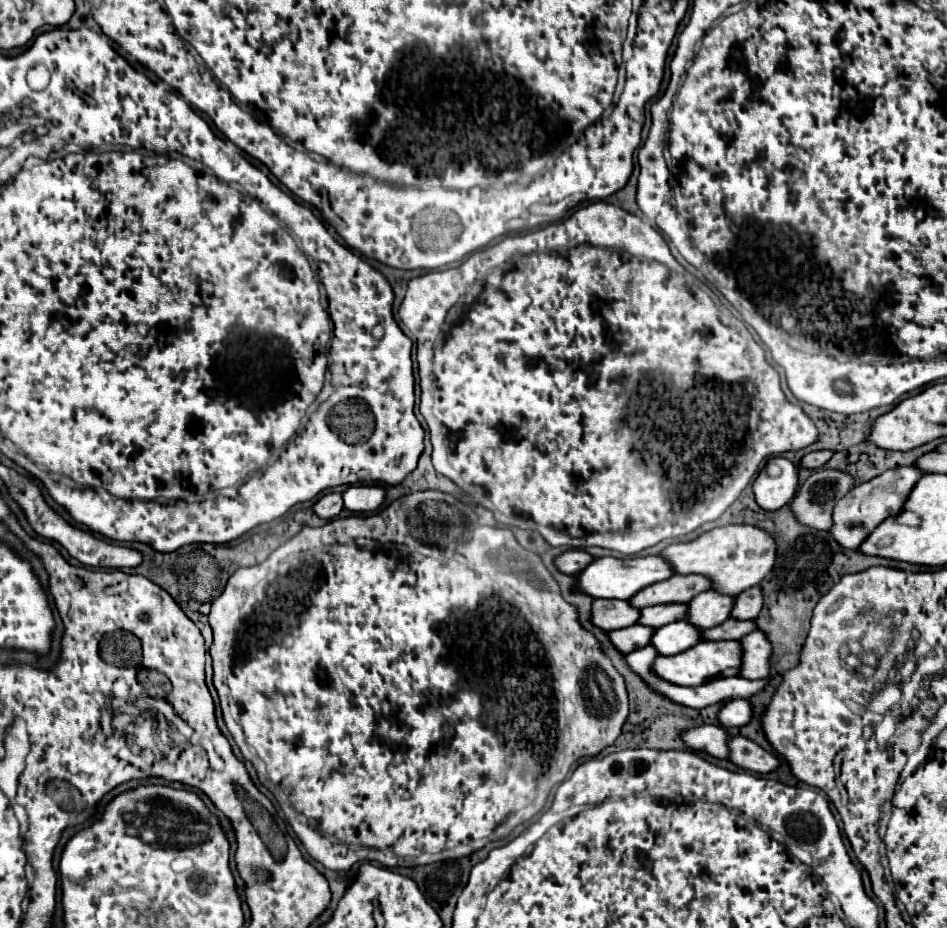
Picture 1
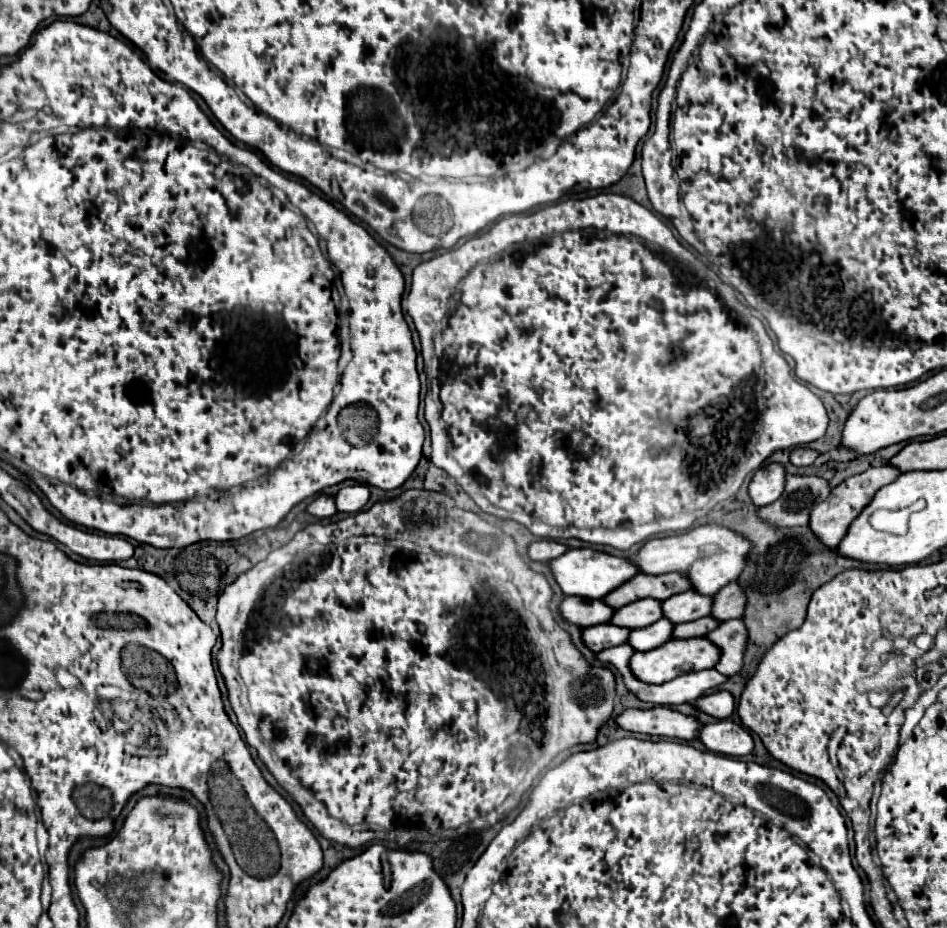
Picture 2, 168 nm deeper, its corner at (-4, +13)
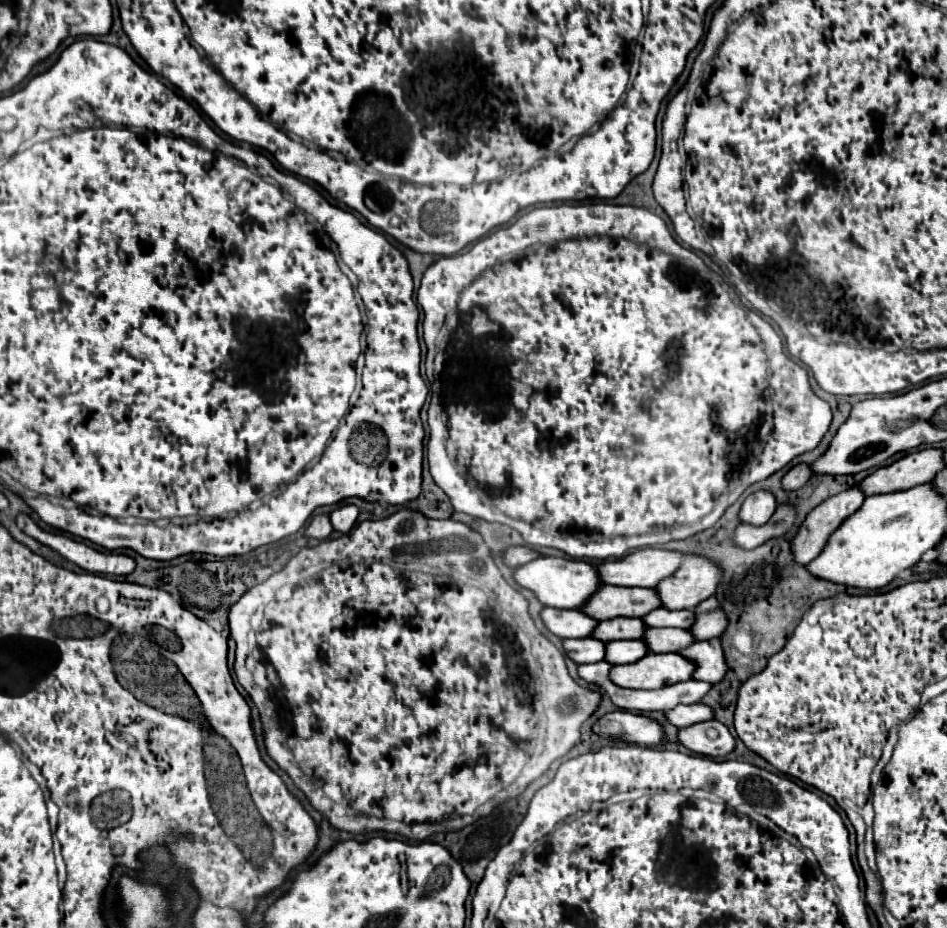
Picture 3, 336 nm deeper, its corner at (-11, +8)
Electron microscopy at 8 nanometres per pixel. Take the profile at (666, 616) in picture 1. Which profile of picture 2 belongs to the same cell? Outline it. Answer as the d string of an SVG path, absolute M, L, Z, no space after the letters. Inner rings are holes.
M645 598L645 600L631 602L631 604L615 610L609 622L613 626L635 630L635 628L645 628L645 626L657 622L661 616L663 616L663 612L659 610L659 602Z

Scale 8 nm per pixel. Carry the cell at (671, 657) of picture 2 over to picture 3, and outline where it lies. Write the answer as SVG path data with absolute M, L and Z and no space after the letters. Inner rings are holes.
M680 653L646 655L630 665L616 665L610 671L610 679L628 689L658 689L672 683L692 679L696 663Z

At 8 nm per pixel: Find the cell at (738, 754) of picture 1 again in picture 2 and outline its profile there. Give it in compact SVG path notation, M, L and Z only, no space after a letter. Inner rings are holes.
M719 720L719 722L701 726L697 740L709 752L715 752L715 754L727 752L727 756L745 756L753 750L751 734L733 720Z

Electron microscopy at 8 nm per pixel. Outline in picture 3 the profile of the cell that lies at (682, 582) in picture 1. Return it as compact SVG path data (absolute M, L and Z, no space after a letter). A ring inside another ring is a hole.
M602 585L582 611L598 621L606 621L614 617L644 617L658 607L662 607L662 603L658 603L658 591L654 589Z

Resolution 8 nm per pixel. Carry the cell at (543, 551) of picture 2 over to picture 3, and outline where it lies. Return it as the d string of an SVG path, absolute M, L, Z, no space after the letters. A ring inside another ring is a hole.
M508 547L506 553L504 553L504 563L508 567L522 567L524 563L530 563L534 561L536 557L540 557L540 553L532 551L530 547Z

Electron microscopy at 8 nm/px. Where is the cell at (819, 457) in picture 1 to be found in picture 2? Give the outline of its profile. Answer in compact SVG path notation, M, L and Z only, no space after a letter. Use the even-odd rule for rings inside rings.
M795 448L791 452L791 464L795 464L795 466L809 466L809 464L813 464L813 460L817 456L819 454L815 450L811 450L811 448Z

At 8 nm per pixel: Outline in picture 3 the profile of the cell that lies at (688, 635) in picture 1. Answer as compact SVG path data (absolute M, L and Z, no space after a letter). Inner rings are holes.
M642 639L634 641L618 641L606 645L606 661L612 665L624 665L624 663L636 663L636 659L642 659L648 655L646 643Z

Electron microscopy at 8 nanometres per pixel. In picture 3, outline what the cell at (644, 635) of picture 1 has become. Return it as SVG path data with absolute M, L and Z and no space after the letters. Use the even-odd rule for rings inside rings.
M594 637L586 639L564 639L564 649L570 659L574 659L578 665L582 663L596 663L602 661L606 655L606 643Z

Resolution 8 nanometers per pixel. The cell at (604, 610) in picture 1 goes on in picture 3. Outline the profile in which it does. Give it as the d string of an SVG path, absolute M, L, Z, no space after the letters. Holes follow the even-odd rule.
M542 609L542 621L554 635L592 635L590 631L590 617L582 615L578 609Z

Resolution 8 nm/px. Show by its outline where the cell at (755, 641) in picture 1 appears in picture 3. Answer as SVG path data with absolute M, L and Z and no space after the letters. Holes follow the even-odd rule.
M720 637L696 641L692 647L682 651L680 655L688 655L698 667L694 671L694 679L702 679L708 683L720 683L726 677L726 657L722 651Z

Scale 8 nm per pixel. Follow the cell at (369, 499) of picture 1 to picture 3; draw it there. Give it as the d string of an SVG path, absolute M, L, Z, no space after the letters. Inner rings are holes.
M342 505L330 513L330 521L332 521L336 531L348 533L354 527L358 515L360 515L360 509L356 505Z

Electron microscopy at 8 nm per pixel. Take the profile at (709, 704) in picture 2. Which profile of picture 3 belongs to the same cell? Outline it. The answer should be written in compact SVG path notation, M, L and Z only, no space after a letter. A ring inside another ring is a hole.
M692 703L692 705L680 705L674 711L666 713L666 719L676 725L676 727L688 727L700 721L710 721L714 719L714 709L712 707L704 707L704 703Z

